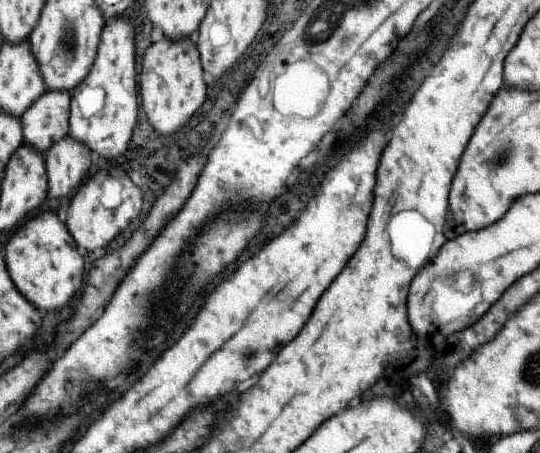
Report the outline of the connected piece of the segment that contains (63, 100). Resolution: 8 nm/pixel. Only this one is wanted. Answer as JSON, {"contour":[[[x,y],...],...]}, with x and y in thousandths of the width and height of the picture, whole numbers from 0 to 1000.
{"contour":[[[85,199],[35,258],[41,285],[41,313],[63,333],[81,342],[107,307],[115,307],[128,291],[126,247],[130,236],[130,203]]]}

